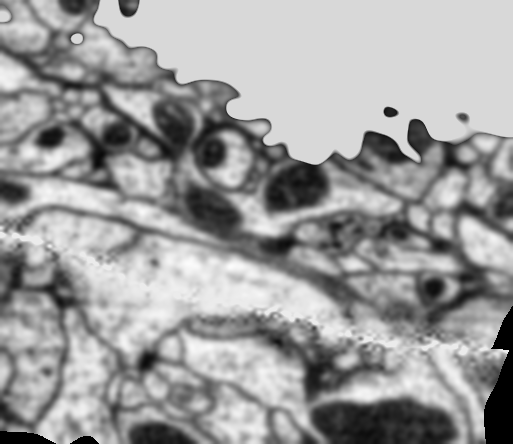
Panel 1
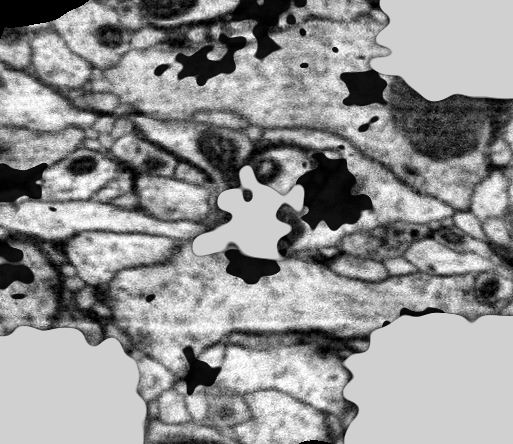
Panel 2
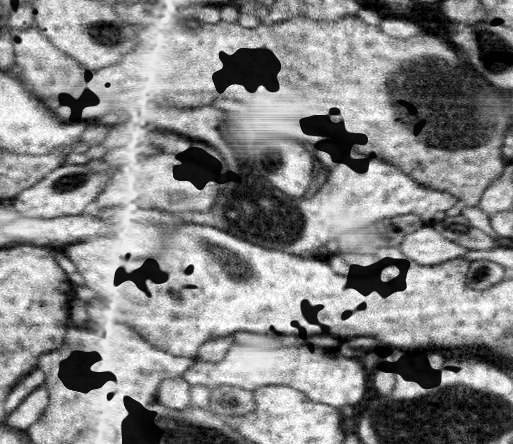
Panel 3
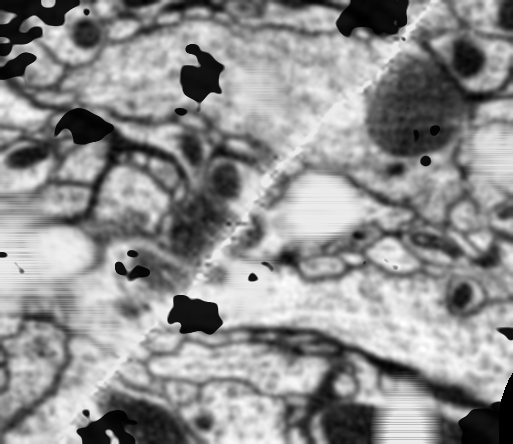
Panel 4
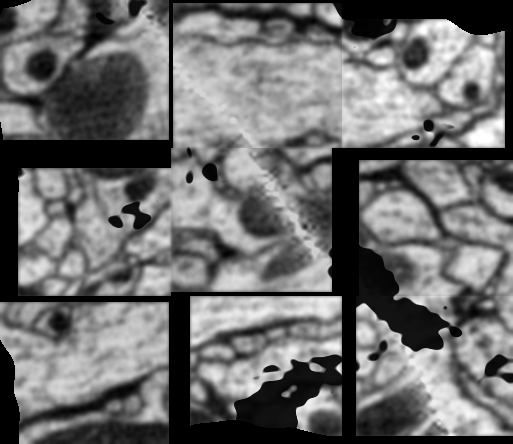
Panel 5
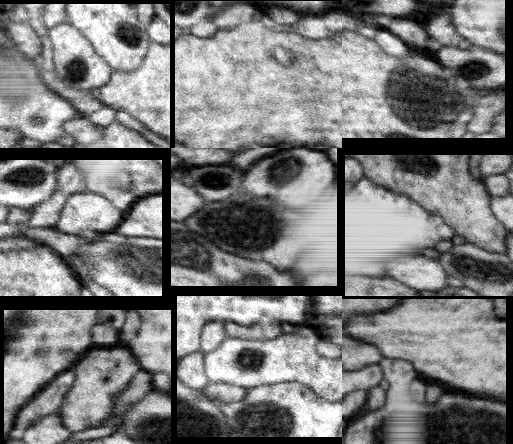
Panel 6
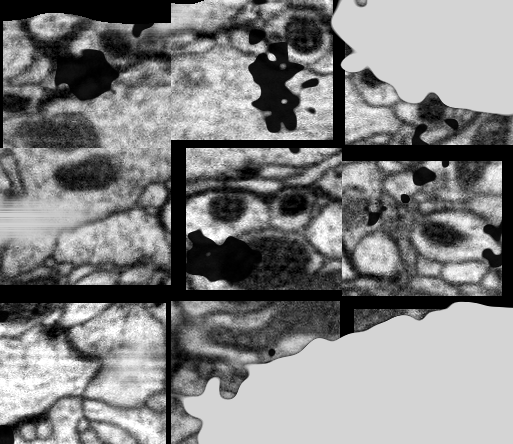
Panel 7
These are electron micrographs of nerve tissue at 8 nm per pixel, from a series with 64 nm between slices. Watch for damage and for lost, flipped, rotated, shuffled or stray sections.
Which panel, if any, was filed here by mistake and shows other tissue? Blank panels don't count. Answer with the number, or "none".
none

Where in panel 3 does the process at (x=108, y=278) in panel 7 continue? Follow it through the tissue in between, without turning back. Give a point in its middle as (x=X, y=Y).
(x=424, y=245)

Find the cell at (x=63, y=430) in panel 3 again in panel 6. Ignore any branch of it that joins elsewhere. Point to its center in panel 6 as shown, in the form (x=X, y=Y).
(x=103, y=373)

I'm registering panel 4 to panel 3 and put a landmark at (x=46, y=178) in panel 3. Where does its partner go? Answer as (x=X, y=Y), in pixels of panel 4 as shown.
(x=15, y=147)

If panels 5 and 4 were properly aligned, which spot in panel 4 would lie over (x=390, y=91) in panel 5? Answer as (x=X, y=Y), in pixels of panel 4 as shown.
(x=112, y=67)

